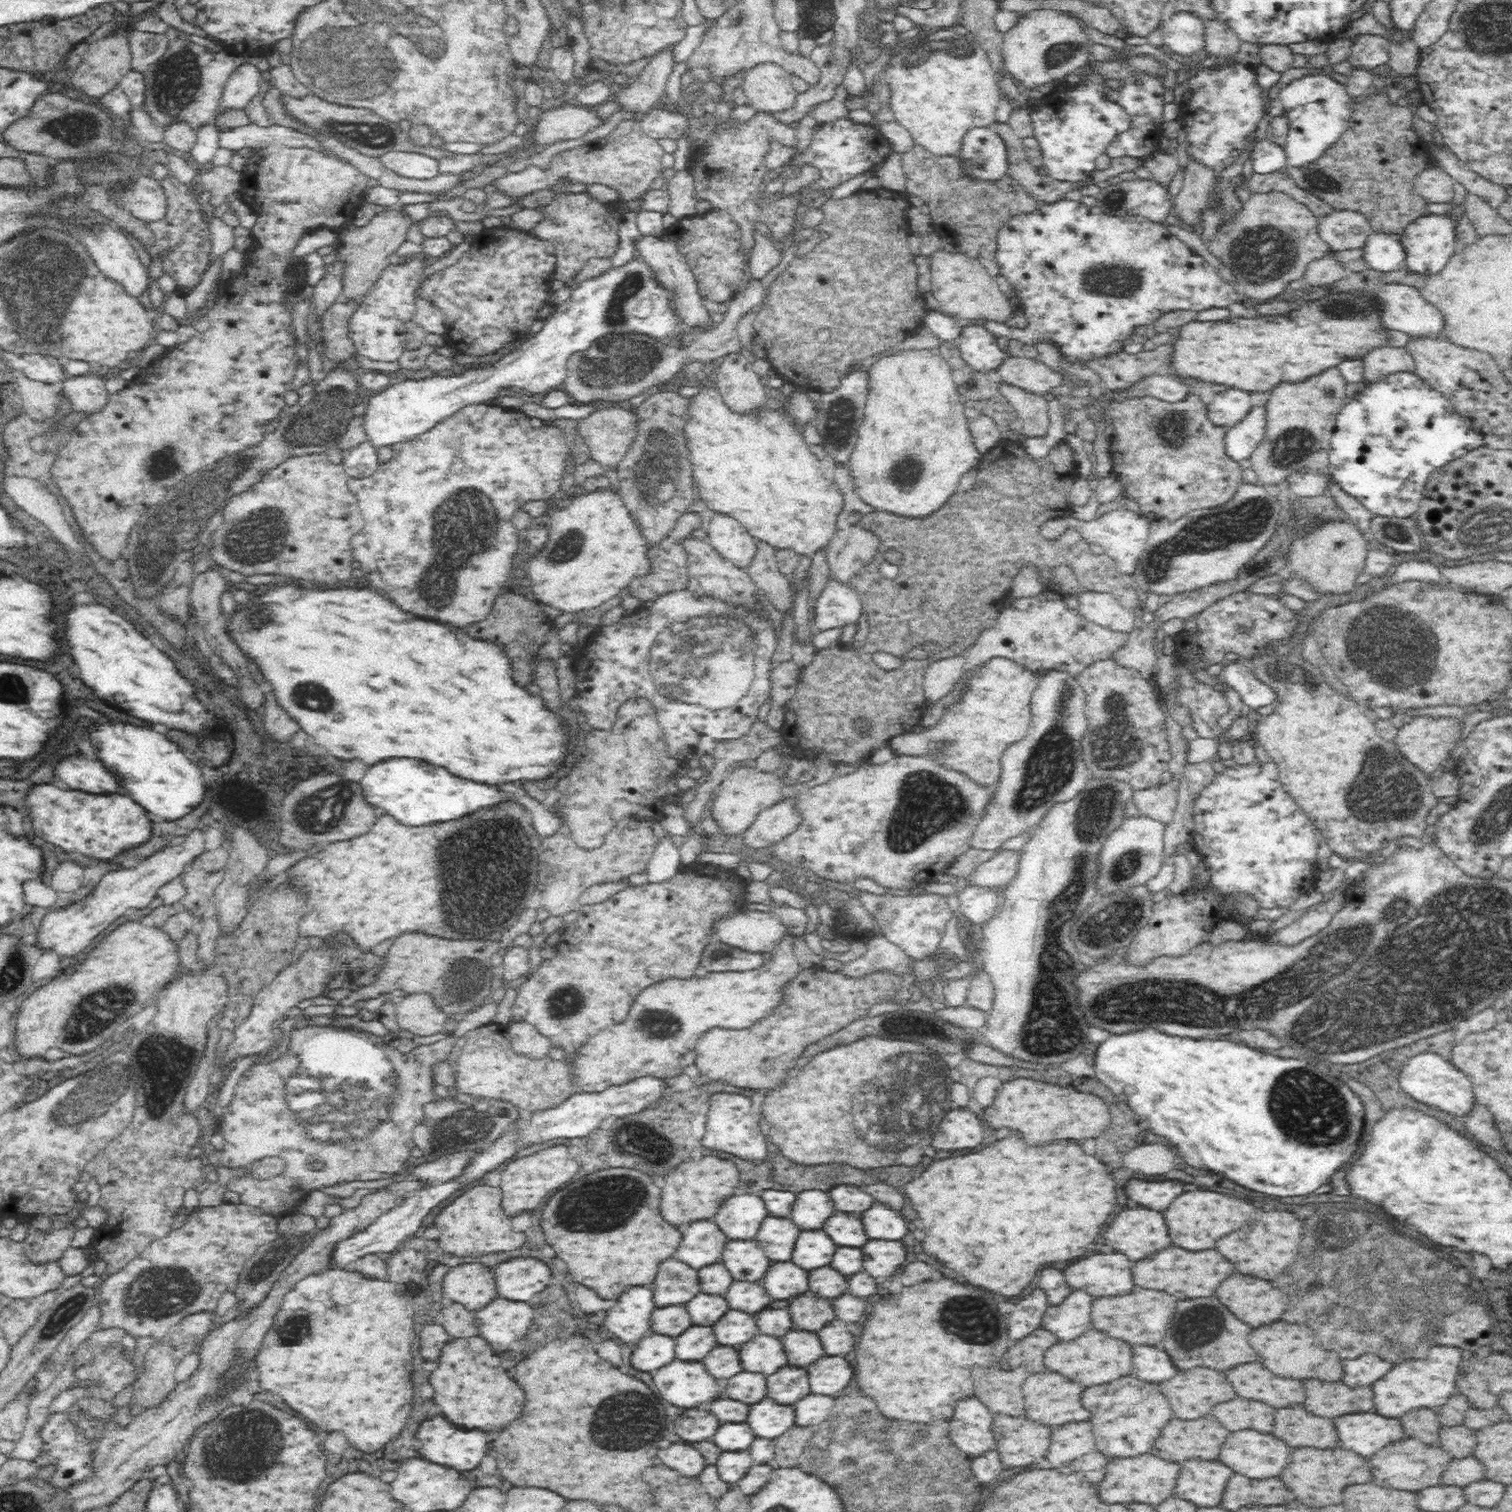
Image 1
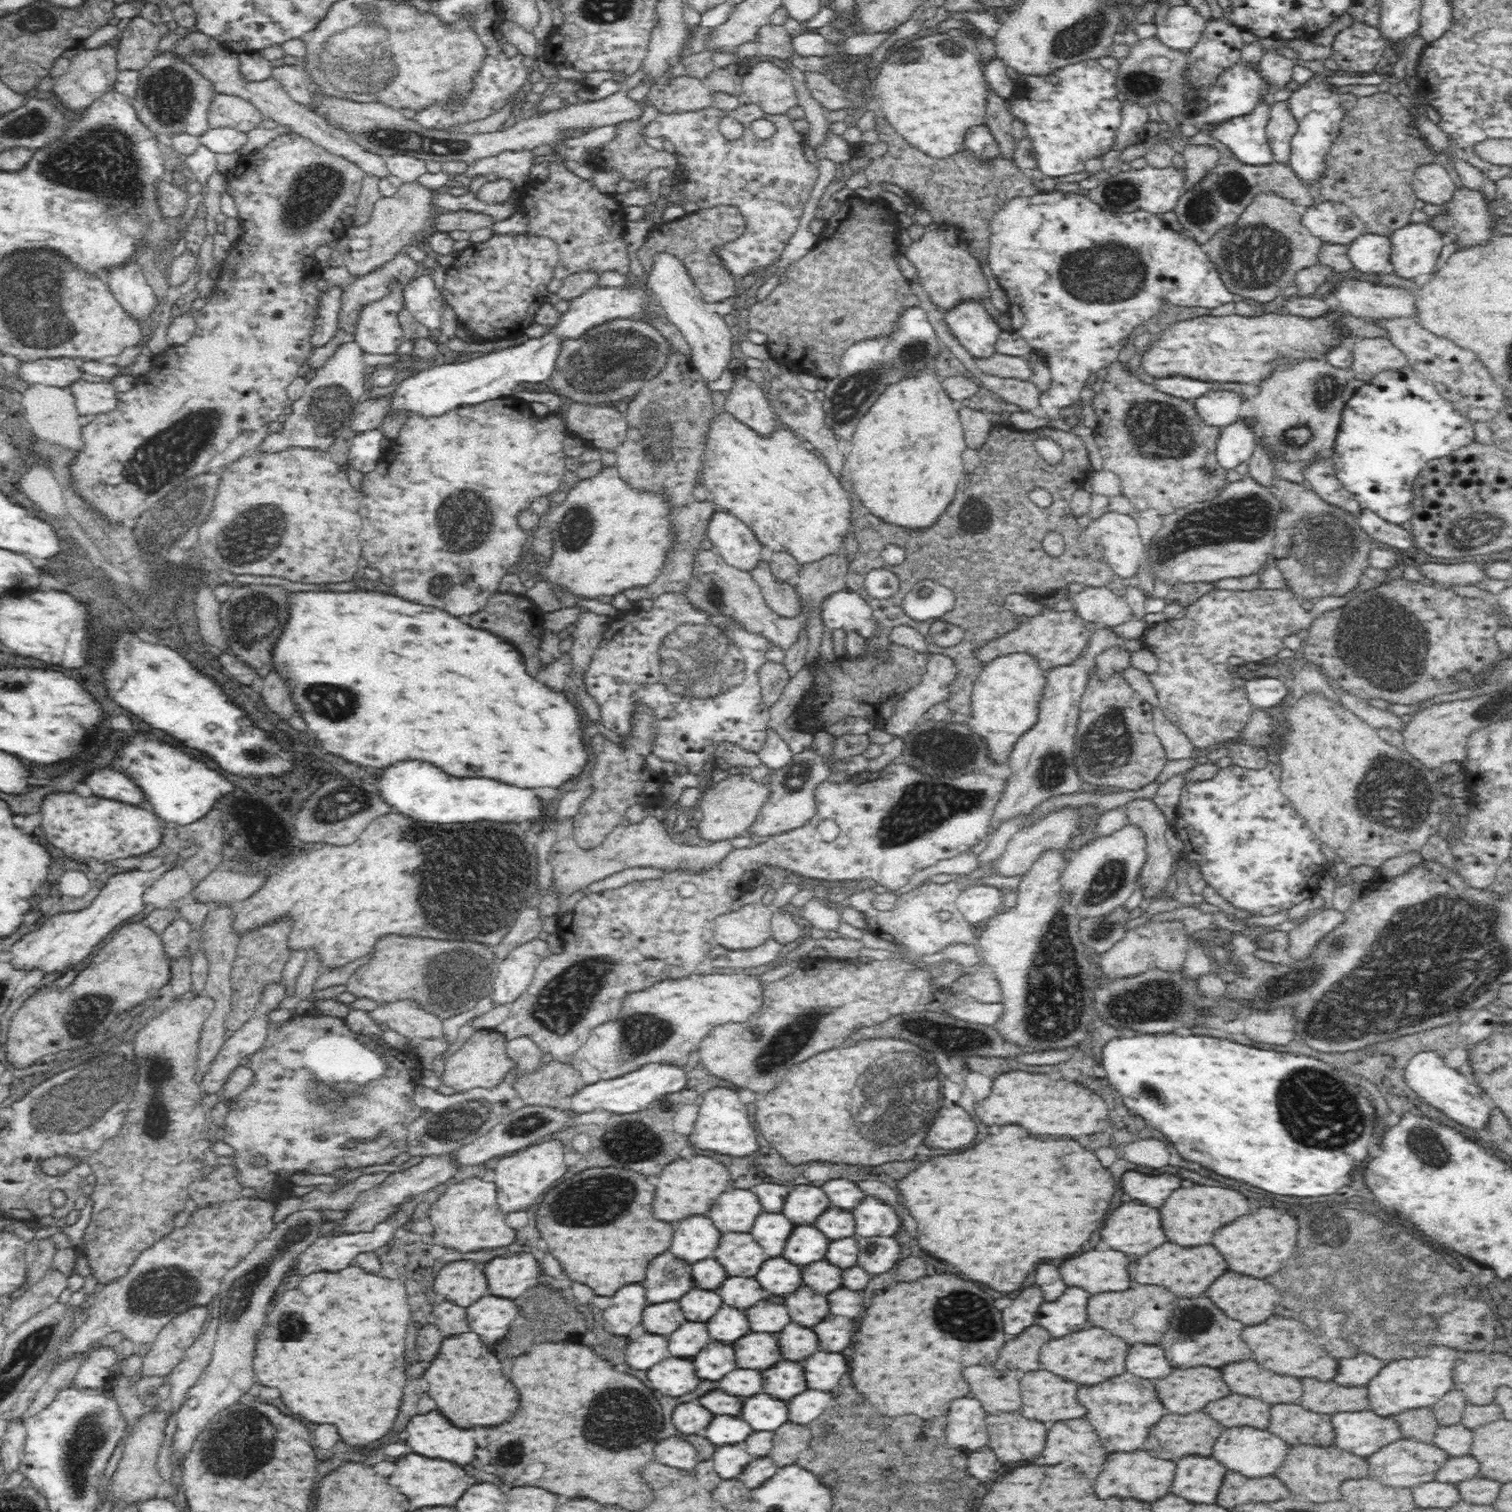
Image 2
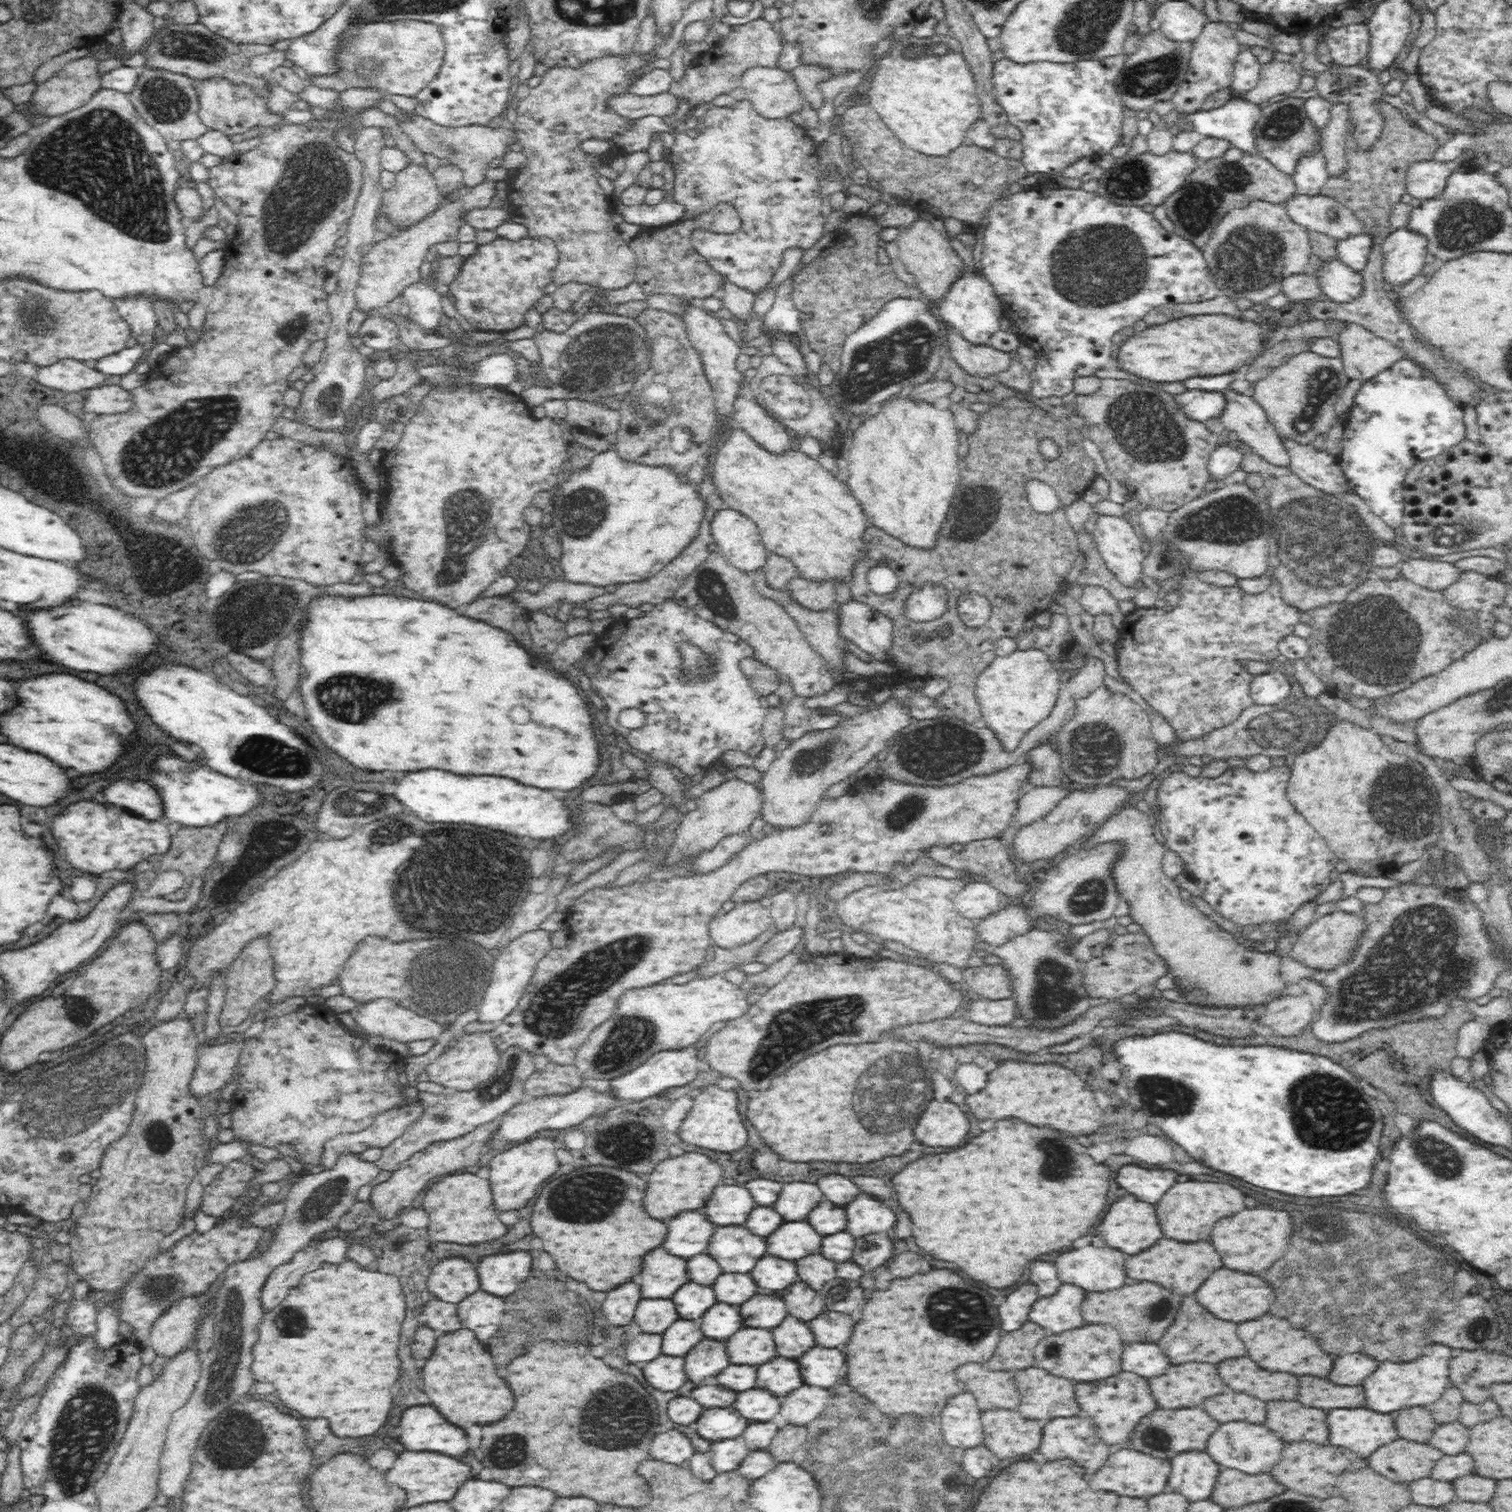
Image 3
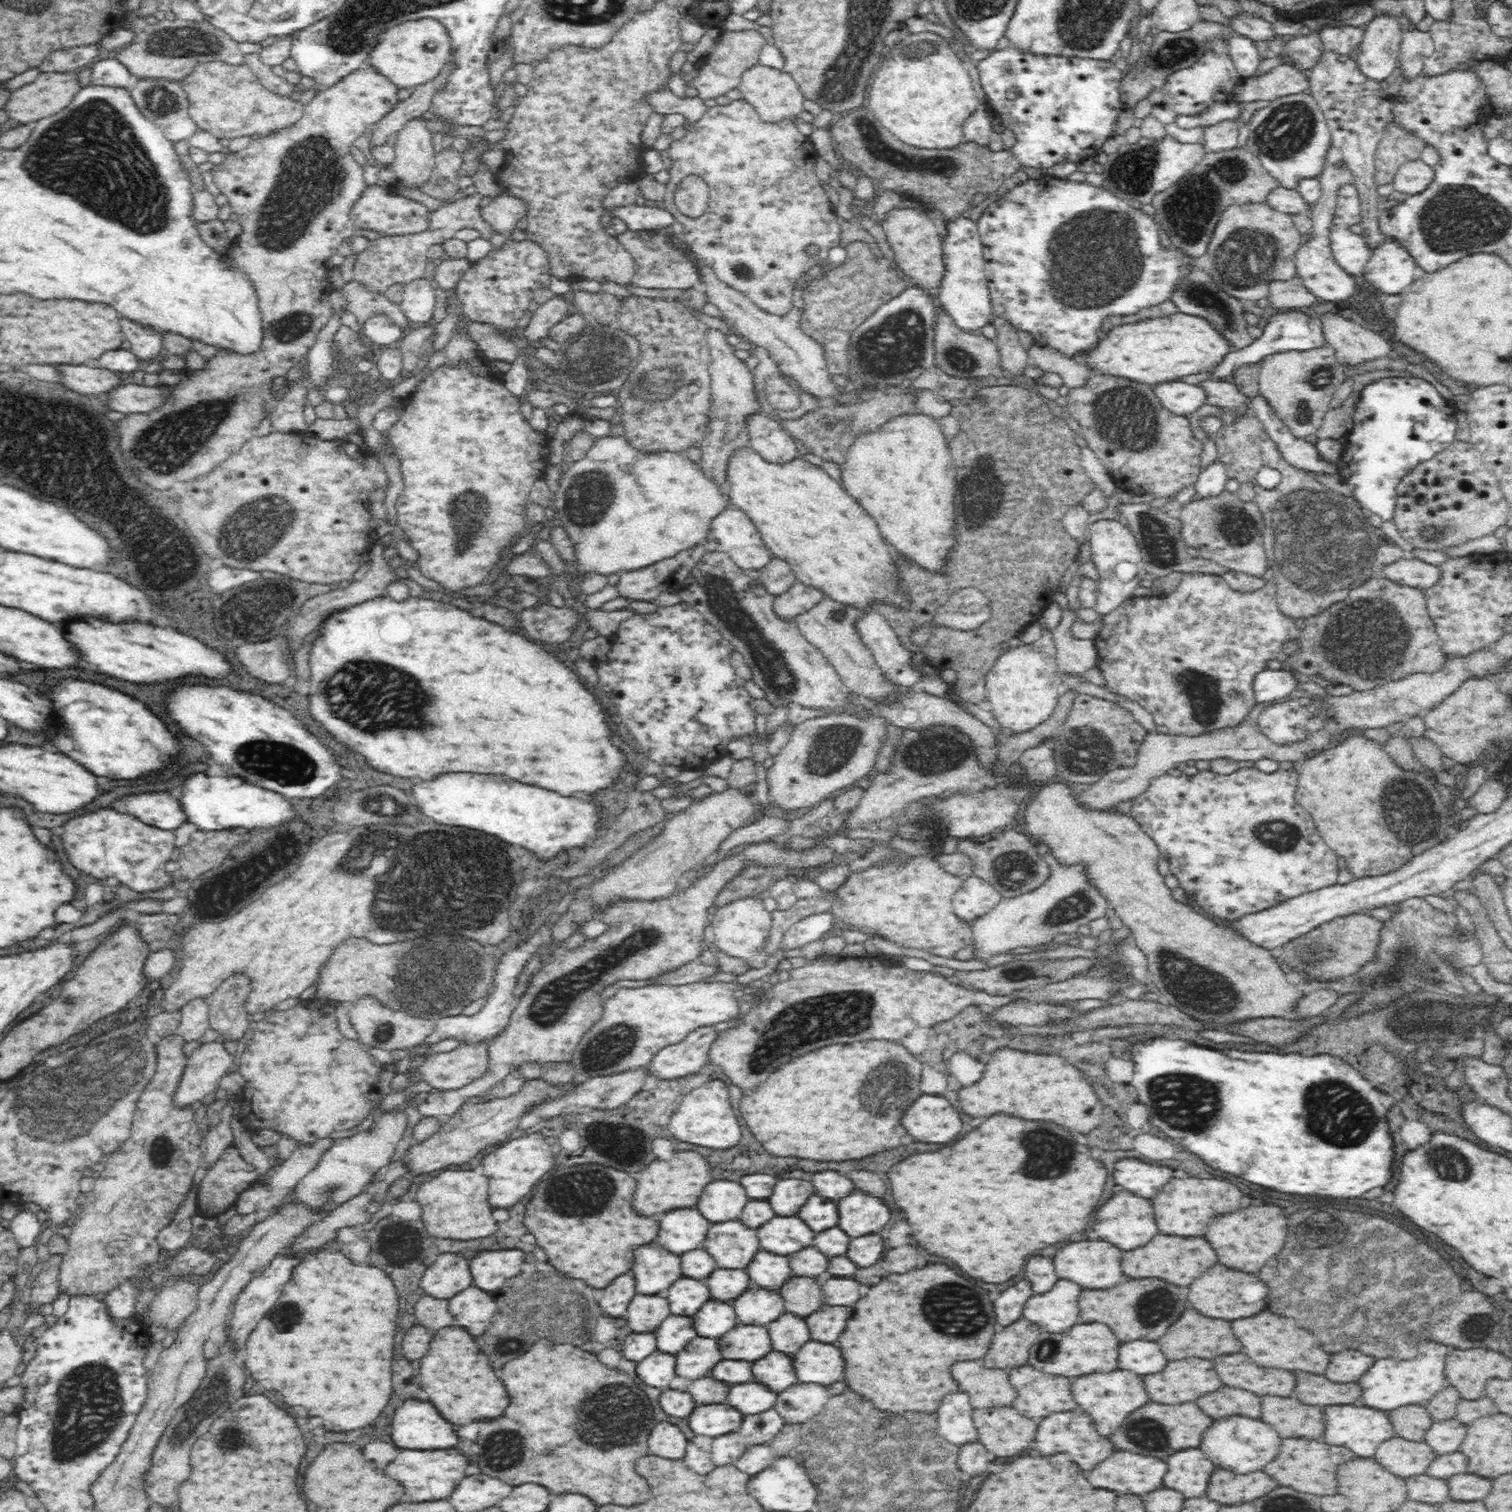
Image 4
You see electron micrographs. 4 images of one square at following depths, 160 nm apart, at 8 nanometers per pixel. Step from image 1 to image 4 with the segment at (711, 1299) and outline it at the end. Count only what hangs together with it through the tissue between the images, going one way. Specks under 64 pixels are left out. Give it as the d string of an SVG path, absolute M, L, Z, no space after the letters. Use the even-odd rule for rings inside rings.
M686 1276L668 1288L664 1296L670 1303L672 1314L685 1317L692 1317L706 1301L712 1299L704 1281Z

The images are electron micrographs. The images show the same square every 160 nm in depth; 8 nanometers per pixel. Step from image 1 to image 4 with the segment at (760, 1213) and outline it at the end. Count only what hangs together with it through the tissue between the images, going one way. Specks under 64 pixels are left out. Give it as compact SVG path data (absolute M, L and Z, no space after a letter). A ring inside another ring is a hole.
M722 1179L706 1186L706 1192L695 1208L711 1223L722 1223L739 1220L749 1200L740 1182Z

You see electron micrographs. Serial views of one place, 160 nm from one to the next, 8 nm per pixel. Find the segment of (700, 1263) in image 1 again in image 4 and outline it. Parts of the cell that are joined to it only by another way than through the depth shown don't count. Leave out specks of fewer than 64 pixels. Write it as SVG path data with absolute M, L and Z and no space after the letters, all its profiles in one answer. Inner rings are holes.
M694 1208L674 1210L668 1212L660 1222L660 1234L658 1244L662 1244L666 1250L676 1255L684 1255L696 1249L703 1248L703 1240L706 1240L707 1232L712 1223L704 1215Z

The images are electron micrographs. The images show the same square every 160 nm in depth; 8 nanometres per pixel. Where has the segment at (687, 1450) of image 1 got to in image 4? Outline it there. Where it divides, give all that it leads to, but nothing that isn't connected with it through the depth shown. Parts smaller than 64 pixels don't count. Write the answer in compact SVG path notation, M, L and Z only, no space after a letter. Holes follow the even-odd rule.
M662 1422L652 1428L648 1446L654 1456L662 1456L668 1460L680 1460L686 1454L688 1439L677 1425L672 1426L672 1424Z

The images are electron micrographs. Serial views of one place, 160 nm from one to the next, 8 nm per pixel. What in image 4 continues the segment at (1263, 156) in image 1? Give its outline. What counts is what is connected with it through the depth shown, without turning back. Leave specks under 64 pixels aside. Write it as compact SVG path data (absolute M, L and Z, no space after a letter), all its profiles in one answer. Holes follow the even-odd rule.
M1226 100L1215 102L1203 111L1193 115L1179 115L1177 126L1180 128L1210 128L1220 122L1240 122L1242 105Z

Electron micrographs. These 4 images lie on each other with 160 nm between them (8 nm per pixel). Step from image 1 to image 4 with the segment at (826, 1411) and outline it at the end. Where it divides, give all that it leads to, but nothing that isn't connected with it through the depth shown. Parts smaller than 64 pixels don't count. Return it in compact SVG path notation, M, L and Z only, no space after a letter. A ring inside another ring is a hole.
M800 1384L789 1386L788 1390L778 1393L776 1404L773 1406L776 1412L788 1424L804 1424L822 1410L828 1402L828 1390L824 1386L816 1384Z

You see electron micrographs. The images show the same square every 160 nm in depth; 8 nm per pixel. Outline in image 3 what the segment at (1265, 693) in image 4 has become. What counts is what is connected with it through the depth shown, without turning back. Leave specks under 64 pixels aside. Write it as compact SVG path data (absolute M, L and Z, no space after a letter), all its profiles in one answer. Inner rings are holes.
M1276 668L1271 673L1253 676L1250 682L1250 695L1259 706L1283 706L1290 694L1290 683L1287 670Z

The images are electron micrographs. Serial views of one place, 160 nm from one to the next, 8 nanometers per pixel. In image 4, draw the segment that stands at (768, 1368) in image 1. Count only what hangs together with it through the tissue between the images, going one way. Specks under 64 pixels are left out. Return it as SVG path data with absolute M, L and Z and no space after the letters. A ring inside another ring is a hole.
M738 1324L717 1339L726 1360L756 1362L772 1350L769 1329L765 1326Z

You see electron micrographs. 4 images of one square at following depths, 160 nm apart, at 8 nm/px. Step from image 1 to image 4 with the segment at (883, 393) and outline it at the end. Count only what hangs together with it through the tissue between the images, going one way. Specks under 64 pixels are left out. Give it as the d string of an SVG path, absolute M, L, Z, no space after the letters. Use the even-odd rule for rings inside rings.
M920 412L904 413L889 418L882 426L879 426L874 431L859 432L847 450L845 462L839 467L841 468L841 483L843 487L850 495L860 501L862 507L870 513L870 516L874 517L880 534L888 545L891 548L896 548L902 554L908 555L908 558L918 563L924 570L941 572L945 564L943 558L948 552L948 549L954 544L954 530L952 530L952 526L954 526L954 504L952 502L954 502L954 492L956 492L954 478L958 478L960 470L957 463L953 460L951 443L948 442L946 433L942 431L942 425L938 422L938 419Z

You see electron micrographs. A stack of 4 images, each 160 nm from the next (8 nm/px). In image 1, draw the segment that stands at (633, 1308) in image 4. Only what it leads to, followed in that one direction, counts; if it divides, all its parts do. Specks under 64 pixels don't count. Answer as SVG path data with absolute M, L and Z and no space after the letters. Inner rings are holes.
M680 1304L656 1308L651 1318L651 1332L669 1337L680 1336L694 1325L686 1305Z

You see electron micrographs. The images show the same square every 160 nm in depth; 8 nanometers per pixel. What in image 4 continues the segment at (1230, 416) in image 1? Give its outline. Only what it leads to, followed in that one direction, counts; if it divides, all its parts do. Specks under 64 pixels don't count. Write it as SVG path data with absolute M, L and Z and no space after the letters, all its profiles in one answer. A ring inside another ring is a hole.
M1169 381L1158 383L1154 391L1164 403L1164 407L1177 415L1190 416L1208 404L1208 393L1200 384Z

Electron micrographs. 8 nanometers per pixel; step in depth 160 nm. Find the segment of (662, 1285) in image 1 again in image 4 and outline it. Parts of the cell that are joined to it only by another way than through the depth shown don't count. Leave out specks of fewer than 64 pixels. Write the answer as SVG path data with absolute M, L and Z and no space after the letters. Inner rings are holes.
M656 1242L638 1248L638 1256L632 1268L637 1294L665 1295L668 1288L684 1277L680 1256L666 1252Z

